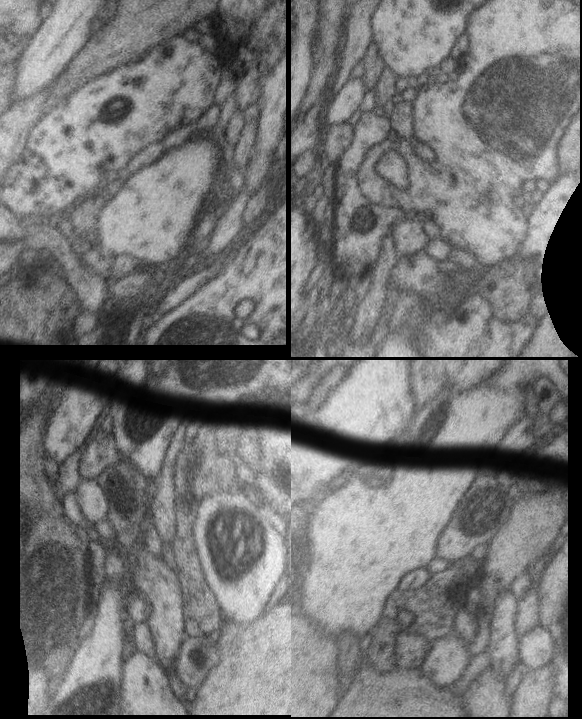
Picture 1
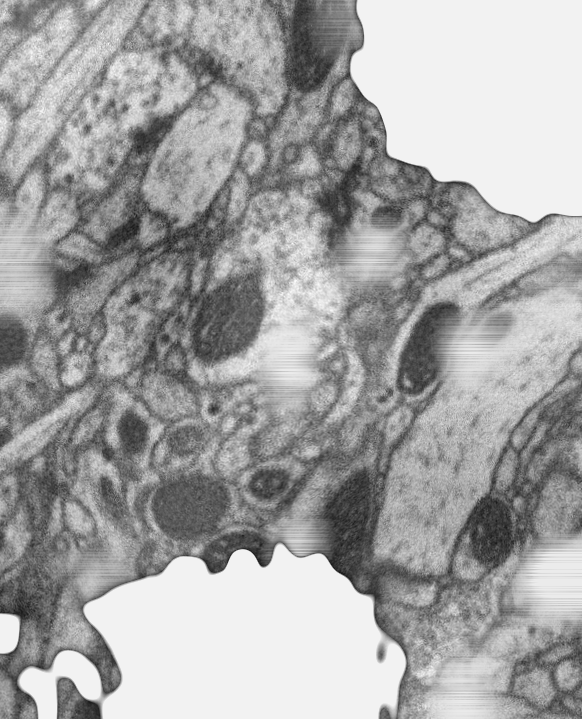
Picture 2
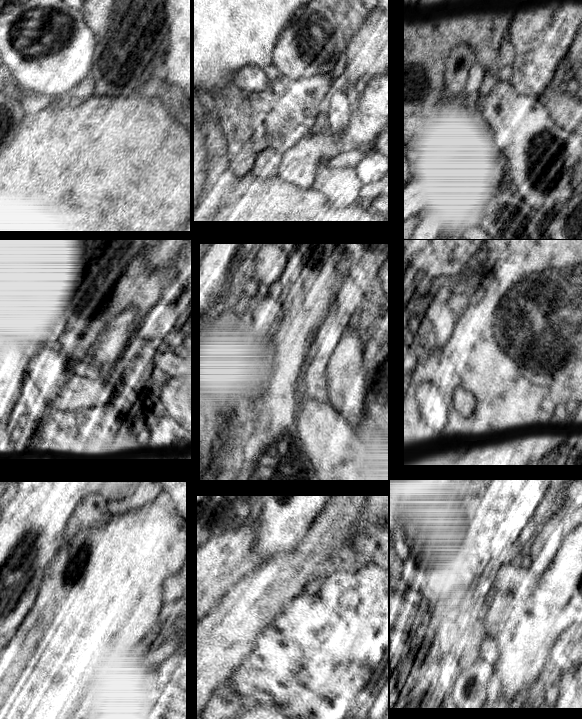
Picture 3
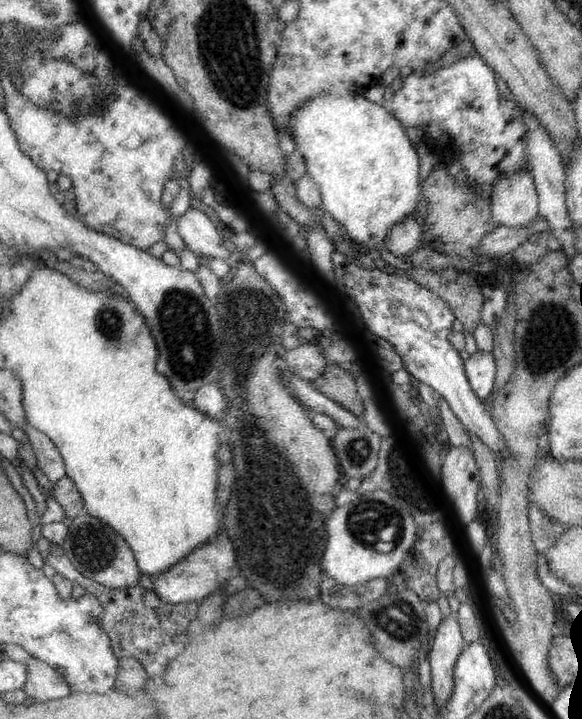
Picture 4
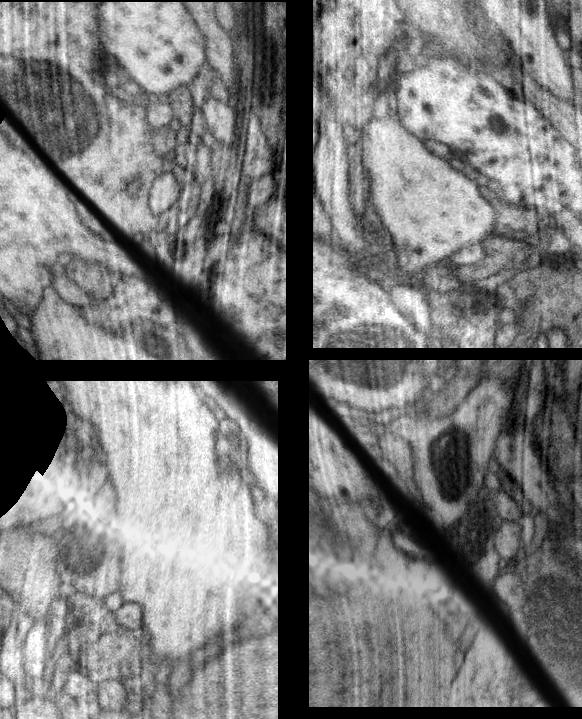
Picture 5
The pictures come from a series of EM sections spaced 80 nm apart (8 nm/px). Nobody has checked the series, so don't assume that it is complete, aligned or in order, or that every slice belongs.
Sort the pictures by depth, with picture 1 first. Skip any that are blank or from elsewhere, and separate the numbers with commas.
1, 5, 3, 2, 4

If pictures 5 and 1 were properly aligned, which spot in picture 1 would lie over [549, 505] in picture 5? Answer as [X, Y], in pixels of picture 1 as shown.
[48, 472]

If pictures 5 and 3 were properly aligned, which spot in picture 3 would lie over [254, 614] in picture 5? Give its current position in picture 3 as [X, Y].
[150, 76]

